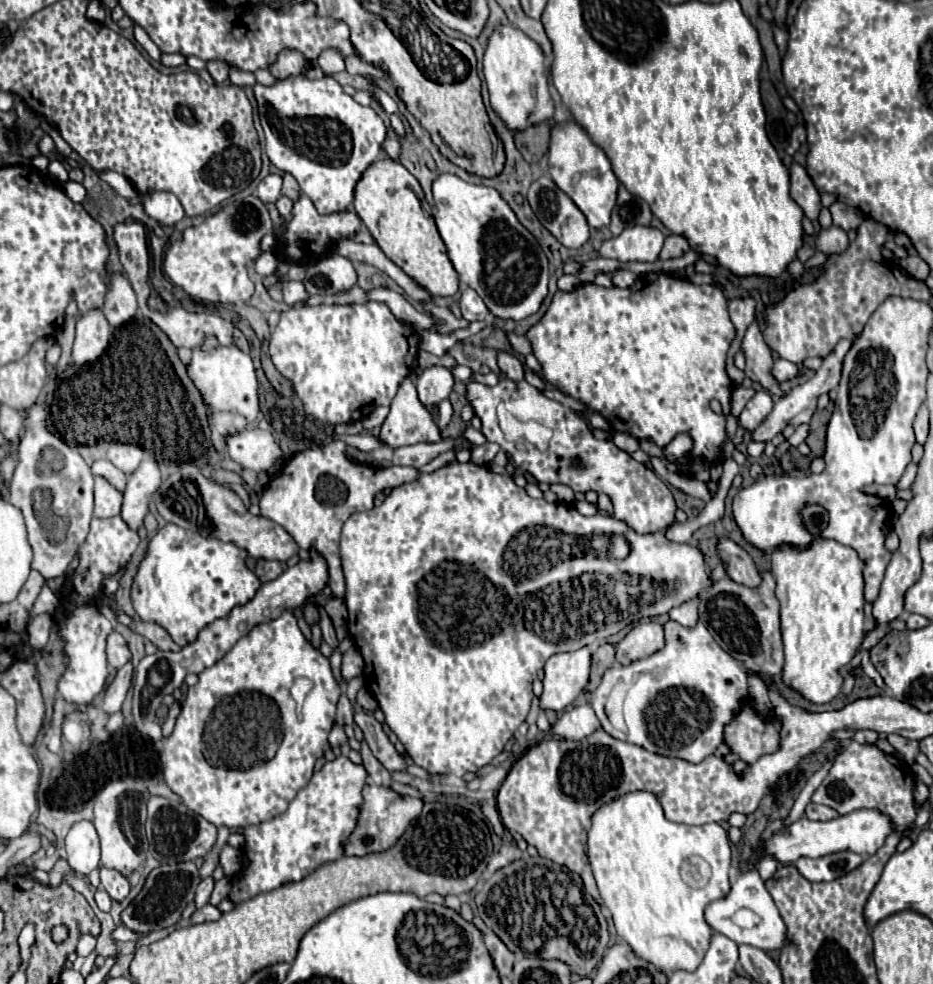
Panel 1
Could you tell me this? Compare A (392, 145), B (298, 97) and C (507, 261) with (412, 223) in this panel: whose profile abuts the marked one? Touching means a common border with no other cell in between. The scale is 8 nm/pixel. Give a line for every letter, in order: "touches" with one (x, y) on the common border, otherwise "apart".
A: touches (392, 158)
B: touches (360, 179)
C: touches (445, 247)

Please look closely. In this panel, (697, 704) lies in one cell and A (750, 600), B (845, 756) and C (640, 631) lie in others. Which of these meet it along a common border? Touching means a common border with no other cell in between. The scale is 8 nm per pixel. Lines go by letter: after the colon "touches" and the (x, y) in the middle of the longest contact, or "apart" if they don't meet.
A: touches (722, 647)
B: apart
C: touches (649, 654)

